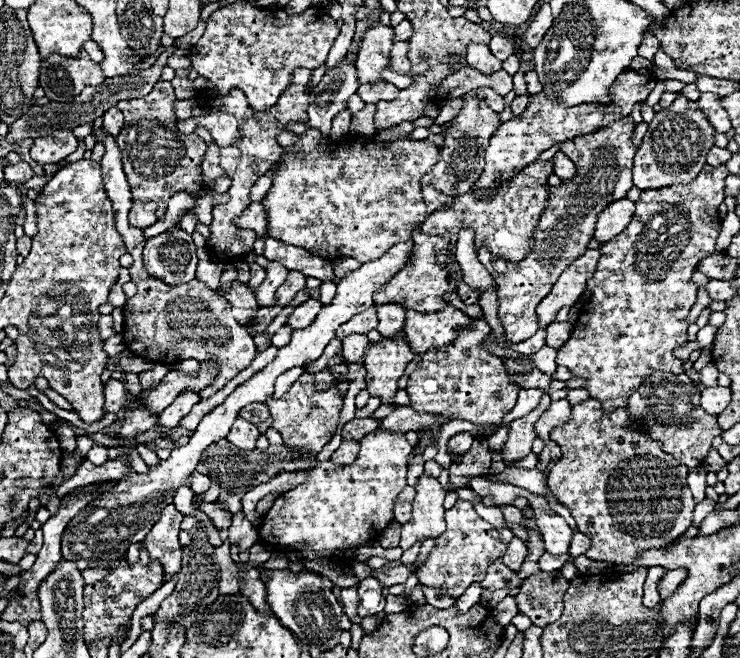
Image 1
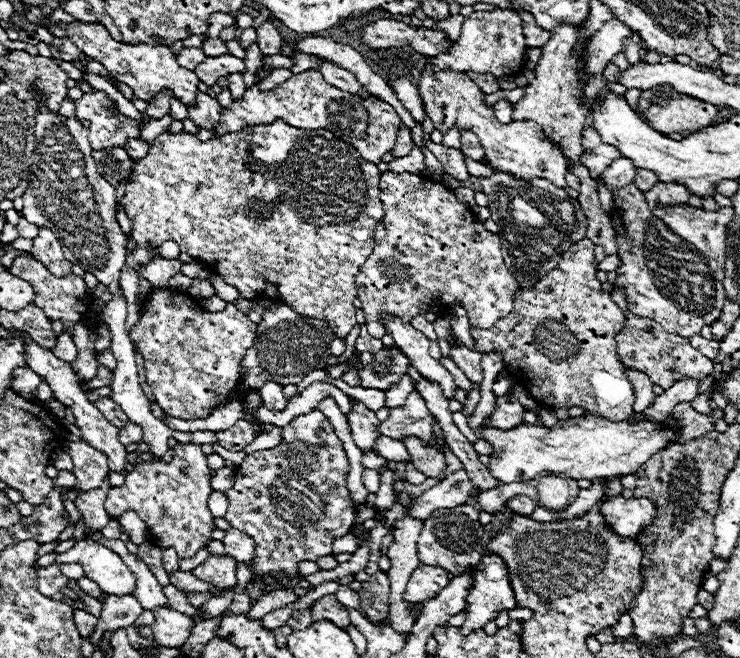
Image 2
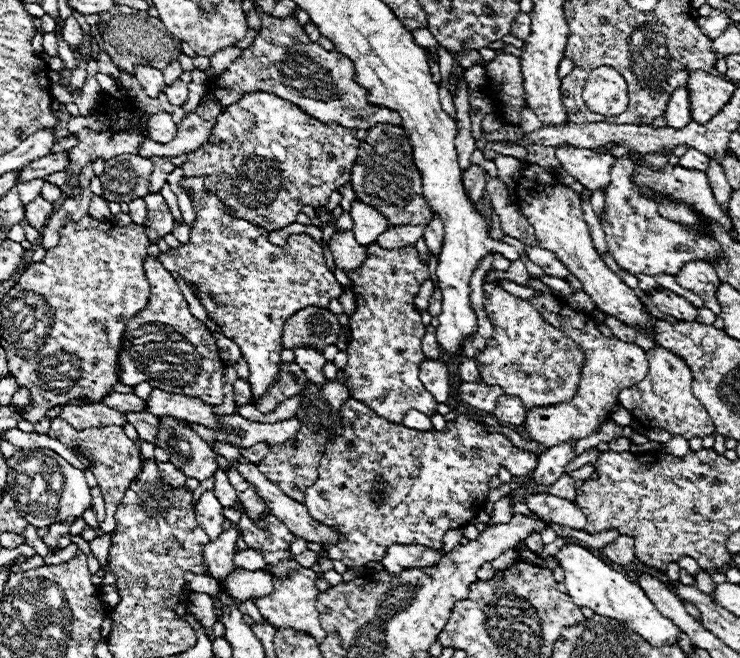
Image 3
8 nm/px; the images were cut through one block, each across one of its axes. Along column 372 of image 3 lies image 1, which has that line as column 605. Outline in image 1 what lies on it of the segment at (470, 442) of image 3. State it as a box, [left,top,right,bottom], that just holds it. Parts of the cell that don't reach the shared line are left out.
[548,398,696,564]

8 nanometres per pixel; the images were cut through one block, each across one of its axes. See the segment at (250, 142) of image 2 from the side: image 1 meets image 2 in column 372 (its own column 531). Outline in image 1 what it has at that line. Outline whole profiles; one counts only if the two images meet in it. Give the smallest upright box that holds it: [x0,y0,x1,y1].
[422,162,552,262]

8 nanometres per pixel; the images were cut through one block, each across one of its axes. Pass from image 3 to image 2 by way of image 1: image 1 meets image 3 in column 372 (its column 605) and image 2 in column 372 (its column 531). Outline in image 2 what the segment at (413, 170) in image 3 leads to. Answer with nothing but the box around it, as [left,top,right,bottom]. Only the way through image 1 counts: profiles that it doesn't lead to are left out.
[354,172,518,338]

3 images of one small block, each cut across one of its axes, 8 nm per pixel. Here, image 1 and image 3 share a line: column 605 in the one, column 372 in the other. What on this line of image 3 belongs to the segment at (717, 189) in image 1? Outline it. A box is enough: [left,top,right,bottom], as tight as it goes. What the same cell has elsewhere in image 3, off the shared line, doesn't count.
[346,242,438,422]

